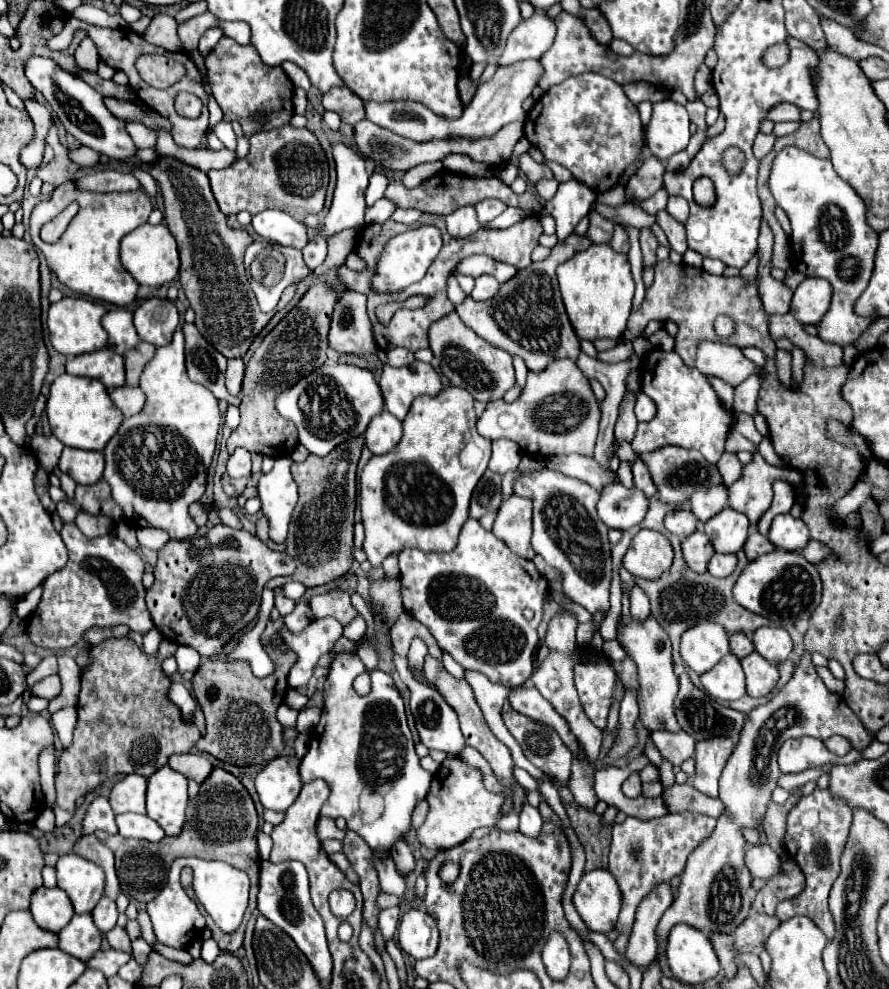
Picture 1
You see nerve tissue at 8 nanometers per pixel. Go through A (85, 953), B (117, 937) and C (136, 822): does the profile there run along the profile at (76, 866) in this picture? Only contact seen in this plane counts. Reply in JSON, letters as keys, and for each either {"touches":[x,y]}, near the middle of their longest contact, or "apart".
{"A":{"touches":[83,913]},"B":"apart","C":"apart"}

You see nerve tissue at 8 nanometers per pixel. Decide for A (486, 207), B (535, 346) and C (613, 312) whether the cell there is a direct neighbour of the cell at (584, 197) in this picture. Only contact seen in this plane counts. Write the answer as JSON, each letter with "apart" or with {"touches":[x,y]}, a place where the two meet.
{"A":"apart","B":{"touches":[566,238]},"C":"apart"}

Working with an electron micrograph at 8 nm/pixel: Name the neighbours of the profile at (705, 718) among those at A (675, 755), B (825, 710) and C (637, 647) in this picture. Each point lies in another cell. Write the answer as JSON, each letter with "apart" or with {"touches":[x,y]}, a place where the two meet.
{"A":{"touches":[689,734]},"B":{"touches":[742,727]},"C":{"touches":[673,704]}}

